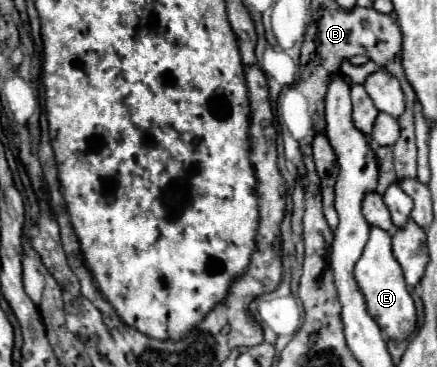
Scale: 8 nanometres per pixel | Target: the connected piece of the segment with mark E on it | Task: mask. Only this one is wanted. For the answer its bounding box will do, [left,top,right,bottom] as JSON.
[354,228,418,342]

